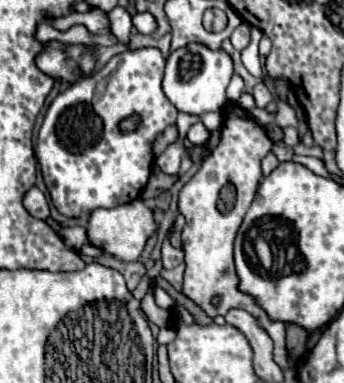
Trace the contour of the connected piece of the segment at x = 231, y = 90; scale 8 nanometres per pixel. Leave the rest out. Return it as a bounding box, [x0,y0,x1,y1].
[227,75,244,101]

